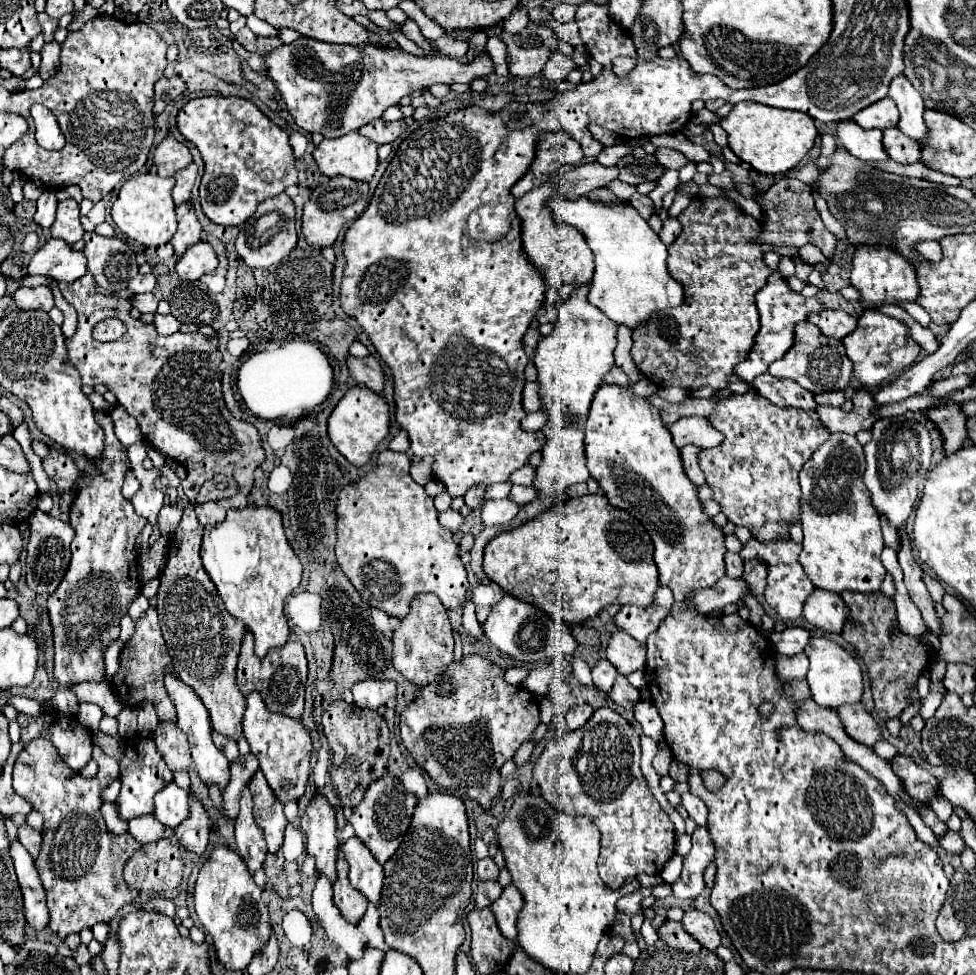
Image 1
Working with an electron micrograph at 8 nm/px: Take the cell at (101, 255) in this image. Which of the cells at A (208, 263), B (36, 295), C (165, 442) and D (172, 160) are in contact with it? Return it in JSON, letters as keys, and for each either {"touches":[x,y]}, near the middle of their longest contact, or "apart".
{"A":"apart","B":"apart","C":{"touches":[92,277]},"D":"apart"}

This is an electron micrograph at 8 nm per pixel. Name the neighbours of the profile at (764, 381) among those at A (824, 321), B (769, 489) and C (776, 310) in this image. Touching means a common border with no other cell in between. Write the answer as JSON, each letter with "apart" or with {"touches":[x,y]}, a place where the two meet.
{"A":"apart","B":{"touches":[779,405]},"C":{"touches":[758,376]}}

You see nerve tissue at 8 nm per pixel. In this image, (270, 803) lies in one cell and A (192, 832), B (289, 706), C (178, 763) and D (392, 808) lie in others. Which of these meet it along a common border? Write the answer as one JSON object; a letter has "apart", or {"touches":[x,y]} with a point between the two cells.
{"A":"apart","B":"apart","C":"apart","D":"apart"}

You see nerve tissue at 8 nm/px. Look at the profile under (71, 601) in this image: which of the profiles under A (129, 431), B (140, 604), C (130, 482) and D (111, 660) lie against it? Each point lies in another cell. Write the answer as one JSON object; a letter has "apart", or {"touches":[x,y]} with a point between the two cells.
{"A":{"touches":[115,433]},"B":{"touches":[131,603]},"C":{"touches":[122,485]},"D":{"touches":[103,658]}}

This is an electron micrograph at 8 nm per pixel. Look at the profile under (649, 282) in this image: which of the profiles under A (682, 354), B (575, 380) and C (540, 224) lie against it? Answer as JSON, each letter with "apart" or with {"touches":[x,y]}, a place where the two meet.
{"A":{"touches":[672,306]},"B":{"touches":[598,308]},"C":{"touches":[574,227]}}

